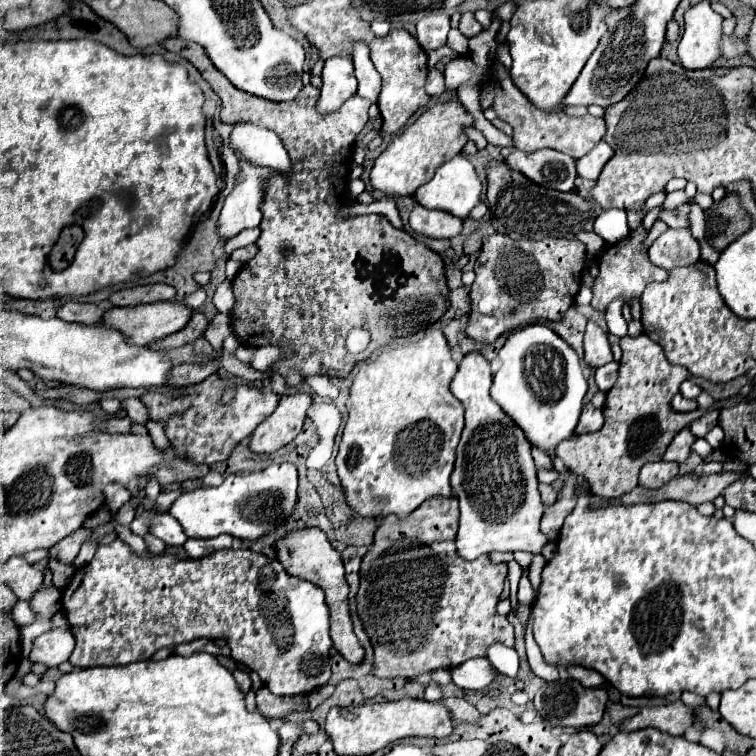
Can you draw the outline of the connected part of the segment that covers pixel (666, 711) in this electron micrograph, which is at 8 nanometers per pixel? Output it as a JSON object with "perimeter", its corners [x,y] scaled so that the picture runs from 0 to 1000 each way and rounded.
{"perimeter":[[[901,926],[877,934],[848,937],[845,944],[824,955],[824,966],[848,966],[848,963],[869,963],[882,971],[903,971],[911,960],[917,960],[919,947],[917,937],[906,934]]]}

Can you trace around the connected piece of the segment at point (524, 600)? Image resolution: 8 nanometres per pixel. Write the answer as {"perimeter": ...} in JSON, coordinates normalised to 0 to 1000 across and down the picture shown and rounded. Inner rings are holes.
{"perimeter":[[[692,759],[689,770],[687,770],[687,780],[684,780],[684,796],[687,796],[687,799],[694,799],[694,802],[700,802],[700,799],[705,796],[705,791],[708,791],[705,775],[702,775],[702,770],[700,770],[697,759]]]}

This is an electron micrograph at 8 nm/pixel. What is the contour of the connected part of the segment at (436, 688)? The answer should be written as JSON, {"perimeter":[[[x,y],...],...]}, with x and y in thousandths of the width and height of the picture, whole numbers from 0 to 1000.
{"perimeter":[[[573,899],[573,902],[567,902],[567,905],[565,905],[565,910],[562,910],[562,926],[567,926],[567,929],[581,929],[581,926],[586,926],[583,905],[578,905],[575,899]]]}

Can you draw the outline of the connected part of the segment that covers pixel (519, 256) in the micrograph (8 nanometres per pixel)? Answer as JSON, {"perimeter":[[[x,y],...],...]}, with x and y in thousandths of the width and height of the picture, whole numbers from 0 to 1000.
{"perimeter":[[[652,310],[639,315],[636,336],[628,347],[628,373],[623,378],[623,421],[618,429],[618,444],[634,452],[652,452],[668,439],[679,439],[710,423],[742,423],[747,410],[758,402],[769,378],[769,357],[774,352],[774,323],[750,315],[718,315],[718,317],[676,317],[668,310]]]}

